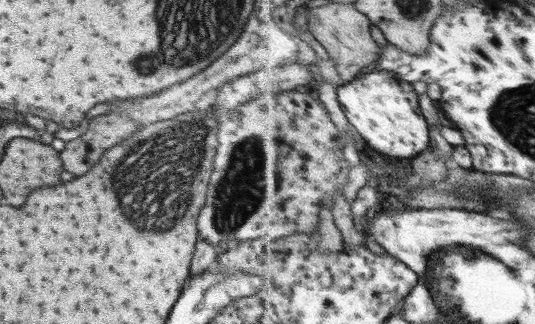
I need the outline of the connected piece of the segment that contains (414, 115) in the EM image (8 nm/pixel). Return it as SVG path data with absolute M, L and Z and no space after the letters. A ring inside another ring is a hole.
M375 70L345 83L338 92L350 122L379 155L409 166L415 157L431 149L431 127L423 115L421 97L409 80L398 78L394 71Z

